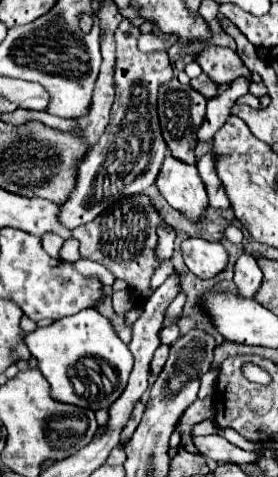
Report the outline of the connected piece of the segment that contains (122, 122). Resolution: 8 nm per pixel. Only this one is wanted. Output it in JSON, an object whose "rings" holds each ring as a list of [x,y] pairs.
{"rings":[[[123,18],[115,32],[117,64],[115,64],[115,102],[111,108],[111,122],[101,140],[87,154],[87,160],[79,166],[75,188],[65,204],[59,208],[59,222],[65,228],[77,228],[91,222],[107,206],[115,204],[123,196],[133,196],[155,184],[163,158],[169,154],[161,136],[157,116],[157,90],[161,84],[173,78],[173,66],[167,52],[141,52],[137,40],[141,30]]]}

